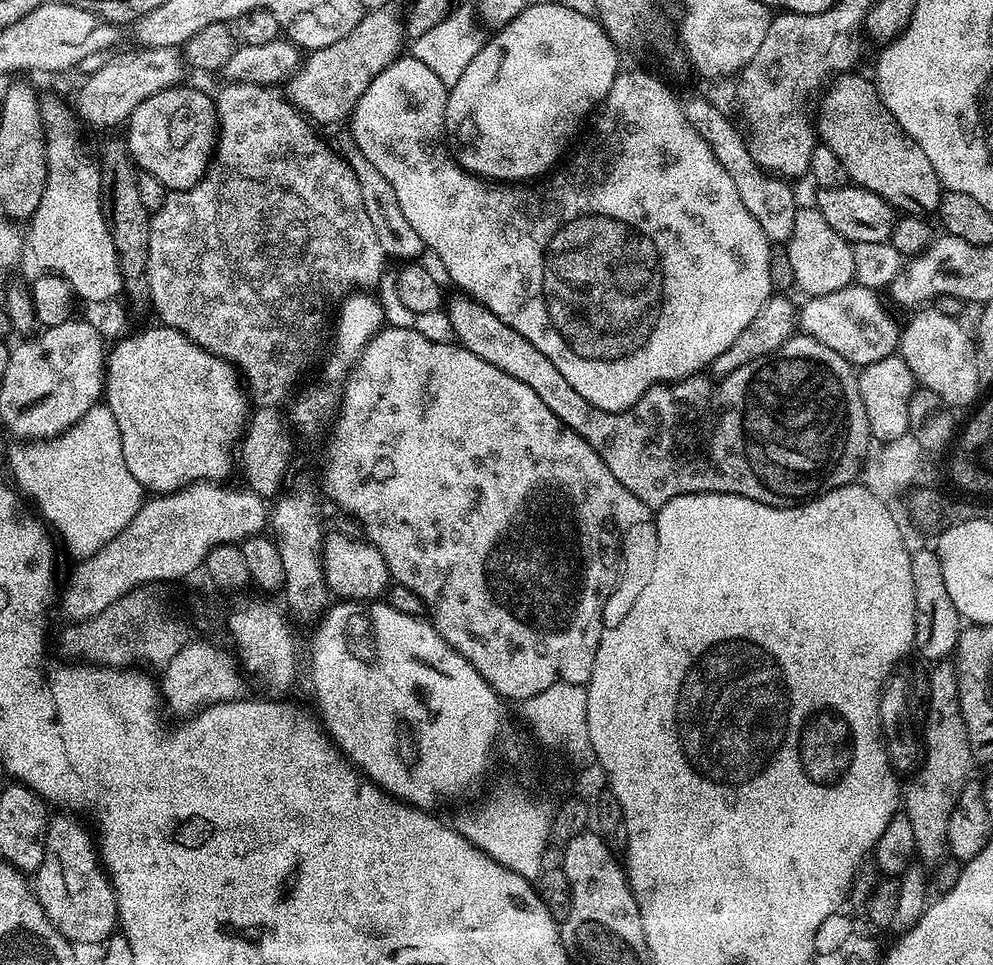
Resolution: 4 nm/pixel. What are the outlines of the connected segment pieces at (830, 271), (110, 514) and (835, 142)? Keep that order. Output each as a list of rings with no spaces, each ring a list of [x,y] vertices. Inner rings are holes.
[[[800,206],[794,216],[793,233],[789,236],[786,249],[790,256],[791,269],[794,270],[795,287],[801,288],[805,297],[811,298],[822,294],[834,294],[856,279],[852,244],[822,218],[814,206]]]
[[[98,402],[90,406],[83,418],[74,427],[67,428],[61,436],[18,447],[20,448],[8,458],[8,464],[12,467],[11,483],[25,501],[28,499],[36,503],[35,511],[51,525],[54,532],[56,527],[55,535],[64,539],[69,554],[76,556],[77,561],[93,556],[95,552],[102,550],[102,546],[106,546],[106,542],[122,534],[130,518],[138,514],[140,505],[146,499],[146,489],[140,485],[138,478],[134,478],[134,474],[130,474],[130,469],[126,467],[126,458],[122,458],[122,438],[118,434],[114,414],[110,414],[107,403]]]
[[[839,75],[827,89],[828,97],[826,92],[823,97],[824,104],[822,100],[818,108],[819,139],[826,146],[830,146],[834,154],[838,154],[842,166],[846,166],[849,181],[855,187],[878,194],[887,204],[891,204],[893,209],[910,216],[924,218],[929,215],[927,212],[939,213],[942,185],[930,158],[926,158],[926,150],[922,150],[922,146],[918,146],[918,142],[914,142],[914,138],[910,138],[906,130],[902,130],[894,114],[890,114],[890,110],[882,102],[875,83],[869,77],[867,80],[864,76],[856,75]]]

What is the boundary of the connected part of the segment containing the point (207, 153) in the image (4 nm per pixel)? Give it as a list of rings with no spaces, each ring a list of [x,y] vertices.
[[[177,86],[167,88],[150,98],[146,98],[133,110],[126,121],[128,133],[128,153],[136,161],[137,169],[153,176],[165,189],[173,192],[187,192],[204,177],[210,161],[214,156],[214,149],[218,139],[218,125],[216,123],[216,106],[211,95],[199,92],[196,88]]]

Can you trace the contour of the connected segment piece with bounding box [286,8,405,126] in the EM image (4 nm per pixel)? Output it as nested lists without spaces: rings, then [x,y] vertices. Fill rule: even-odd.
[[[376,8],[373,12],[372,9],[365,11],[358,26],[354,26],[354,30],[346,34],[346,38],[338,38],[338,42],[330,42],[330,46],[322,46],[303,57],[301,68],[296,73],[300,76],[300,80],[304,80],[304,84],[316,84],[316,88],[312,88],[312,92],[304,92],[304,88],[300,88],[300,92],[286,92],[287,99],[289,101],[308,100],[308,96],[320,96],[320,100],[324,100],[324,108],[312,108],[312,112],[307,115],[309,121],[313,121],[316,116],[320,116],[316,123],[320,126],[336,124],[339,120],[347,121],[356,108],[358,98],[362,98],[366,86],[370,86],[370,82],[374,82],[376,75],[386,70],[386,66],[390,66],[392,61],[401,55],[400,40],[404,39],[405,25],[399,15],[398,17],[388,16],[384,8]]]

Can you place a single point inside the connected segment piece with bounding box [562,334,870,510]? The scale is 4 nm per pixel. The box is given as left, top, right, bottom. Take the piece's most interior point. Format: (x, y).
(811, 431)

